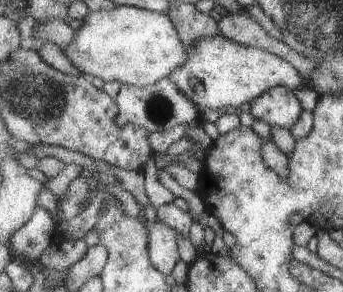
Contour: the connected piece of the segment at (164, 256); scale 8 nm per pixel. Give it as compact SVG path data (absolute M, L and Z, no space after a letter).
M147 221L148 241L150 241L150 257L152 265L156 266L164 275L170 275L172 269L180 261L180 251L176 243L178 235L173 228L166 226L162 221Z

